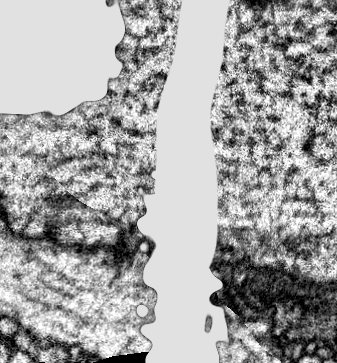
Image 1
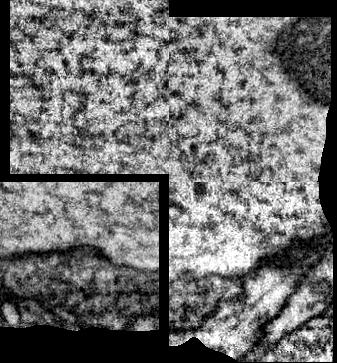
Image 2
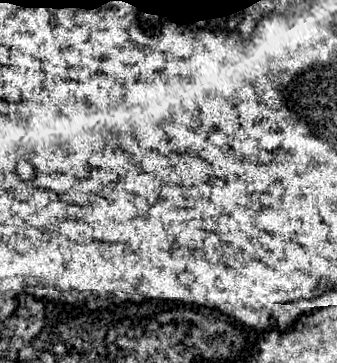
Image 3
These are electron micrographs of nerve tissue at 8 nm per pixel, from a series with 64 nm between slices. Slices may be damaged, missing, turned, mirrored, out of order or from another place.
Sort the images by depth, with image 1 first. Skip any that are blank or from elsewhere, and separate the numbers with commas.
1, 3, 2

